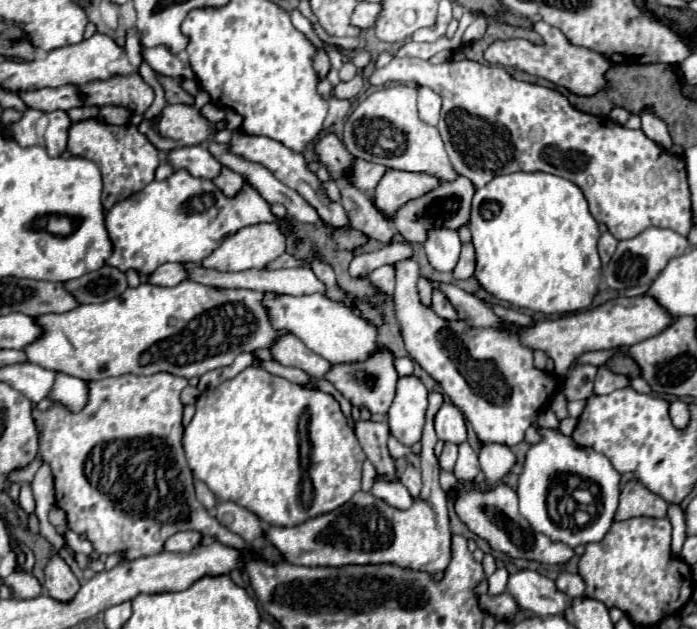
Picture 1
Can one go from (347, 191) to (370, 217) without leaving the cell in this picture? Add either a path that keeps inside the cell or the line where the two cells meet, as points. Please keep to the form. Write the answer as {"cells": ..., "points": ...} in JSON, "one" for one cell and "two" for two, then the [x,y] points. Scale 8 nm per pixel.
{"cells":"one","points":[[365,206]]}

